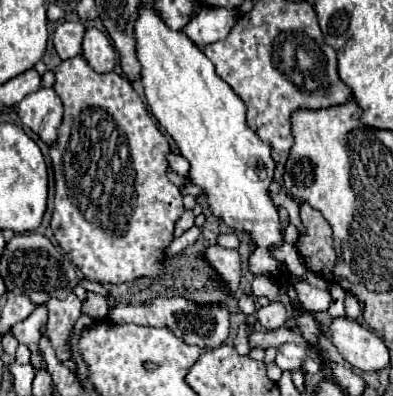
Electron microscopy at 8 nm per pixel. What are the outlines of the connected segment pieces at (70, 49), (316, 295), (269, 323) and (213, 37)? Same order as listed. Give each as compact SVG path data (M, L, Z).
M63 22L53 34L53 44L61 60L81 54L81 38L85 36L85 26L81 22Z
M297 278L293 282L293 290L297 294L297 302L303 310L315 314L315 312L323 312L327 310L329 302L331 302L331 294L329 290L321 290L321 288L315 288L311 286L309 282L305 282L303 278Z
M271 302L269 306L263 306L257 316L265 328L281 328L289 320L289 314L281 302Z
M203 8L185 28L183 32L199 46L207 46L221 38L227 38L229 30L235 26L239 18L239 10L229 8Z

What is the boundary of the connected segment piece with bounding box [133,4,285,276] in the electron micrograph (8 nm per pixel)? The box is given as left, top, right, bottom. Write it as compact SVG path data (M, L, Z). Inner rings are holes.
M143 4L137 14L135 54L141 62L141 84L149 110L189 160L189 178L203 186L211 212L231 230L245 230L251 236L255 244L249 258L251 272L265 276L285 272L285 266L269 256L269 246L283 242L277 208L267 196L275 162L269 146L247 126L245 102L217 76L213 62L181 30L165 26L151 4Z

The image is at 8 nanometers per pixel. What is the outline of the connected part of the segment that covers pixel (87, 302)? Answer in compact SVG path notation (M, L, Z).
M93 292L87 294L87 298L83 300L83 308L81 308L85 314L89 314L93 320L97 318L105 318L109 314L109 306L107 306L107 298L103 296L97 296Z

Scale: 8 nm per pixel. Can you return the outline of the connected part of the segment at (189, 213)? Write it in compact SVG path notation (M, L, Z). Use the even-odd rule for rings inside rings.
M185 210L183 212L183 216L181 216L181 220L179 220L179 224L177 224L177 228L175 228L175 236L181 236L187 228L191 228L195 224L195 214L193 214L193 210Z

